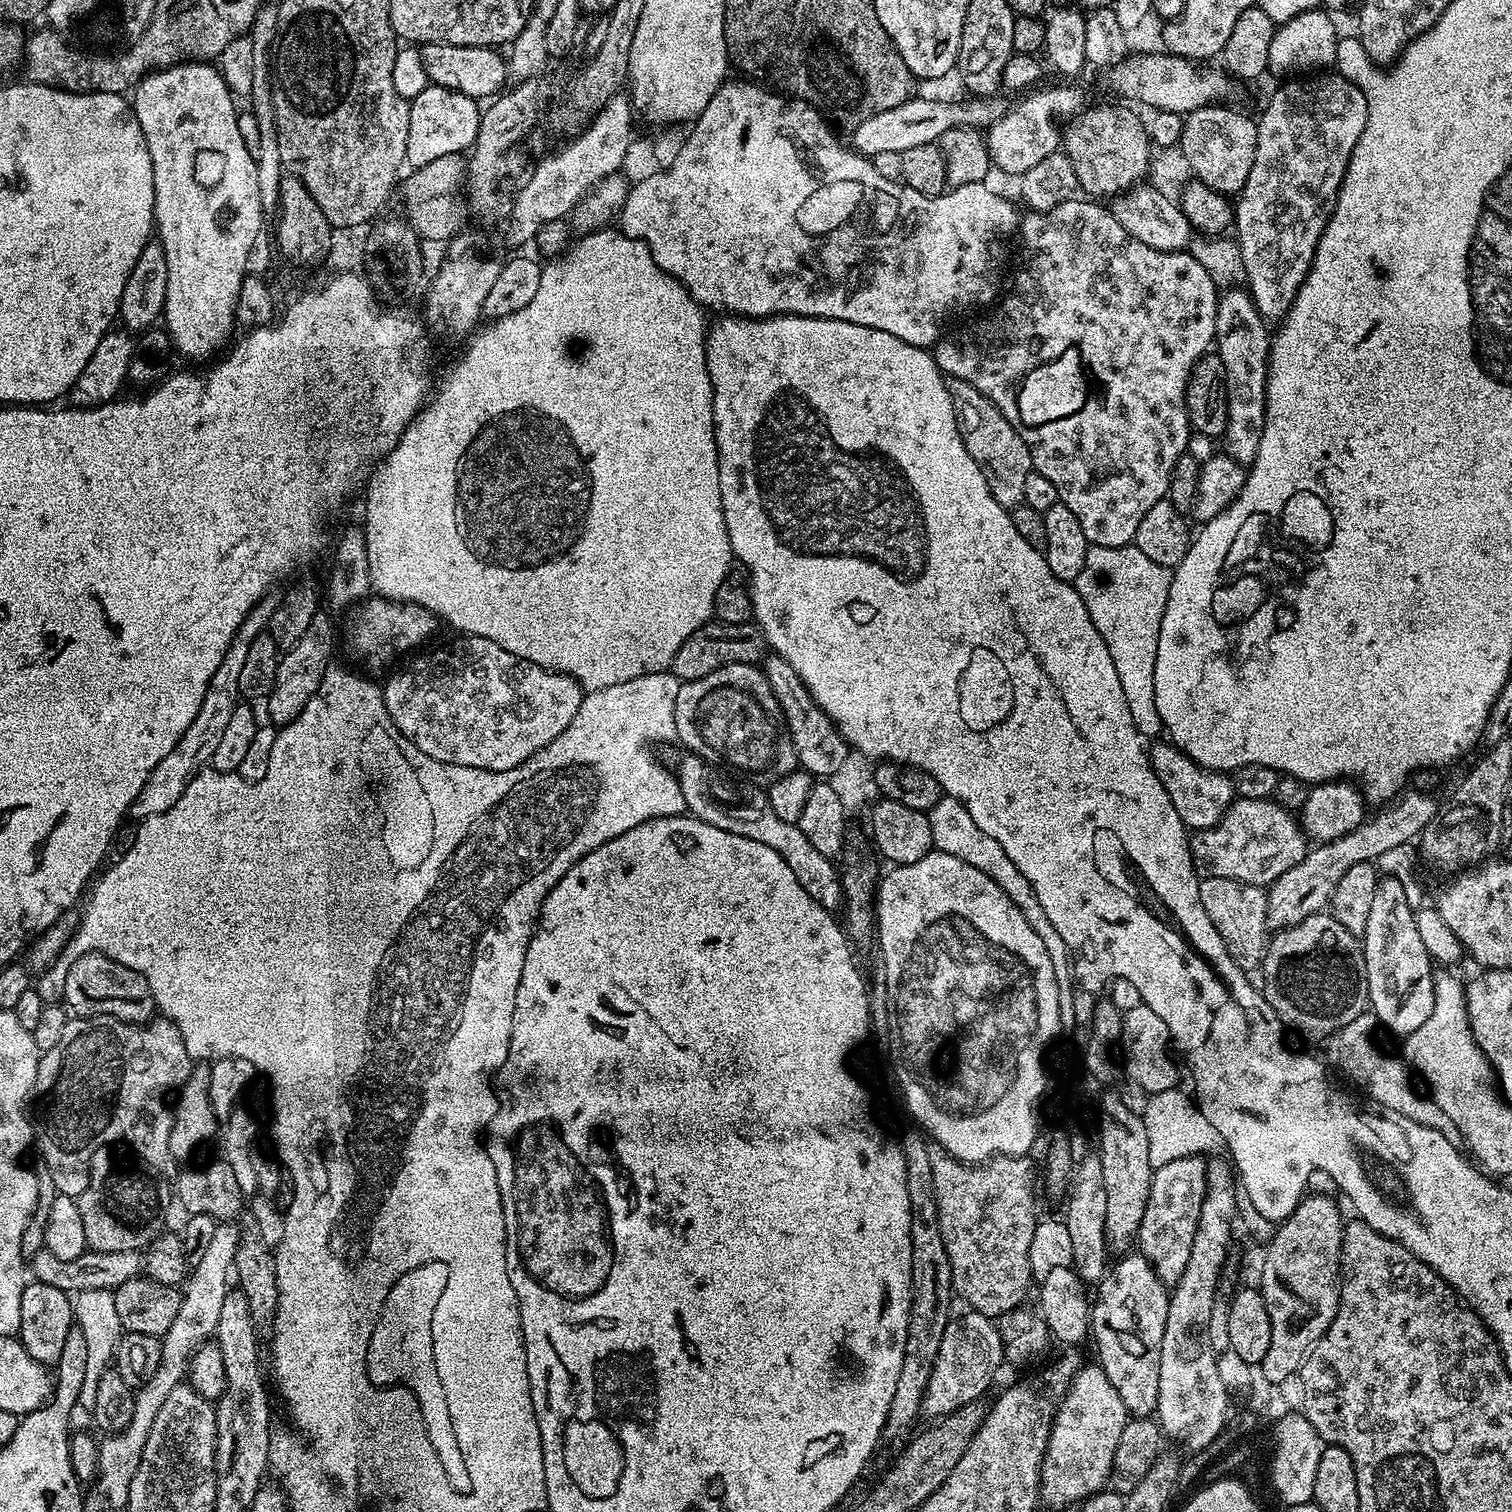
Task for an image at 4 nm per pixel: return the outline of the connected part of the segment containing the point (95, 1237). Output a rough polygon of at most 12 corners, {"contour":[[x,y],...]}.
{"contour":[[100,1148],[75,1197],[94,1252],[140,1252],[174,1188]]}

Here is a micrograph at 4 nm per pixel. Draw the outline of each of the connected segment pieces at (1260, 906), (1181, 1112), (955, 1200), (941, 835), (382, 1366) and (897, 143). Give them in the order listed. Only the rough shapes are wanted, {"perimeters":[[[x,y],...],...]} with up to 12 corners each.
{"perimeters":[[[1203,877],[1200,897],[1230,958],[1252,974],[1270,943],[1268,894]],[[1175,1087],[1140,1115],[1154,1170],[1227,1153],[1222,1134]],[[927,1150],[953,1293],[1023,1305],[1038,1223],[1029,1155]],[[941,795],[927,814],[933,849],[998,882],[1042,938],[1058,1004],[1074,1012],[1066,942],[1022,870],[970,810]],[[448,1265],[406,1270],[380,1310],[371,1374],[405,1380],[450,1486],[472,1491],[432,1345]],[[1003,95],[913,98],[866,118],[850,144],[877,158],[935,144],[955,128],[987,130]]]}

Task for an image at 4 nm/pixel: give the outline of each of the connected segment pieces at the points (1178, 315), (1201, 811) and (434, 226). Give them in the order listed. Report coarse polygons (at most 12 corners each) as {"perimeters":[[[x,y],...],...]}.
{"perimeters":[[[1092,198],[934,345],[1089,545],[1188,452],[1218,286]],[[1175,744],[1150,759],[1189,830],[1215,828],[1234,799],[1231,777]],[[465,157],[434,158],[403,177],[403,219],[425,241],[469,223]]]}

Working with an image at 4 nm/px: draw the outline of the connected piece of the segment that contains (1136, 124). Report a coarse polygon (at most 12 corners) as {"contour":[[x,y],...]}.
{"contour":[[1085,107],[1062,128],[1079,191],[1115,198],[1148,175],[1138,113]]}

